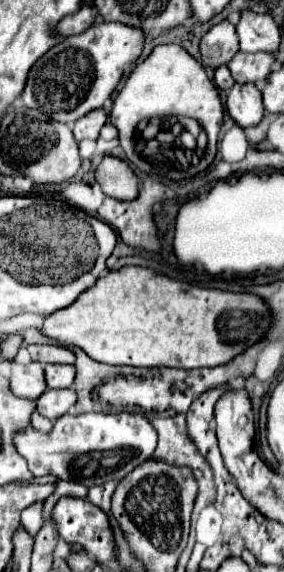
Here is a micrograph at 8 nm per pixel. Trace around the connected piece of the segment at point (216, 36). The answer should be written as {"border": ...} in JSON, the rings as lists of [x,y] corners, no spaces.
{"border":[[[228,20],[212,26],[200,40],[200,58],[204,66],[218,68],[222,64],[228,64],[236,52],[238,36],[234,24],[230,24]]]}

